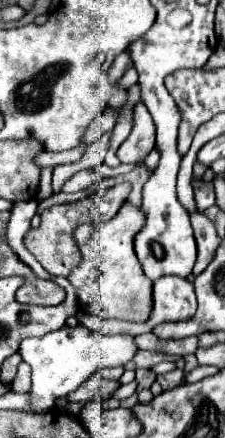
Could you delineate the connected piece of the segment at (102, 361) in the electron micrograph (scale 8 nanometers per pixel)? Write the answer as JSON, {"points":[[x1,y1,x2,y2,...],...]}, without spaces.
{"points":[[64,325,42,337,24,339,20,343,18,353,32,367,32,389,30,389,30,395,34,397,32,411,50,411,54,407,56,397,64,397,72,393,102,367,126,365,138,353,138,347,134,335,128,333,100,335,84,325,76,325,76,327]]}

